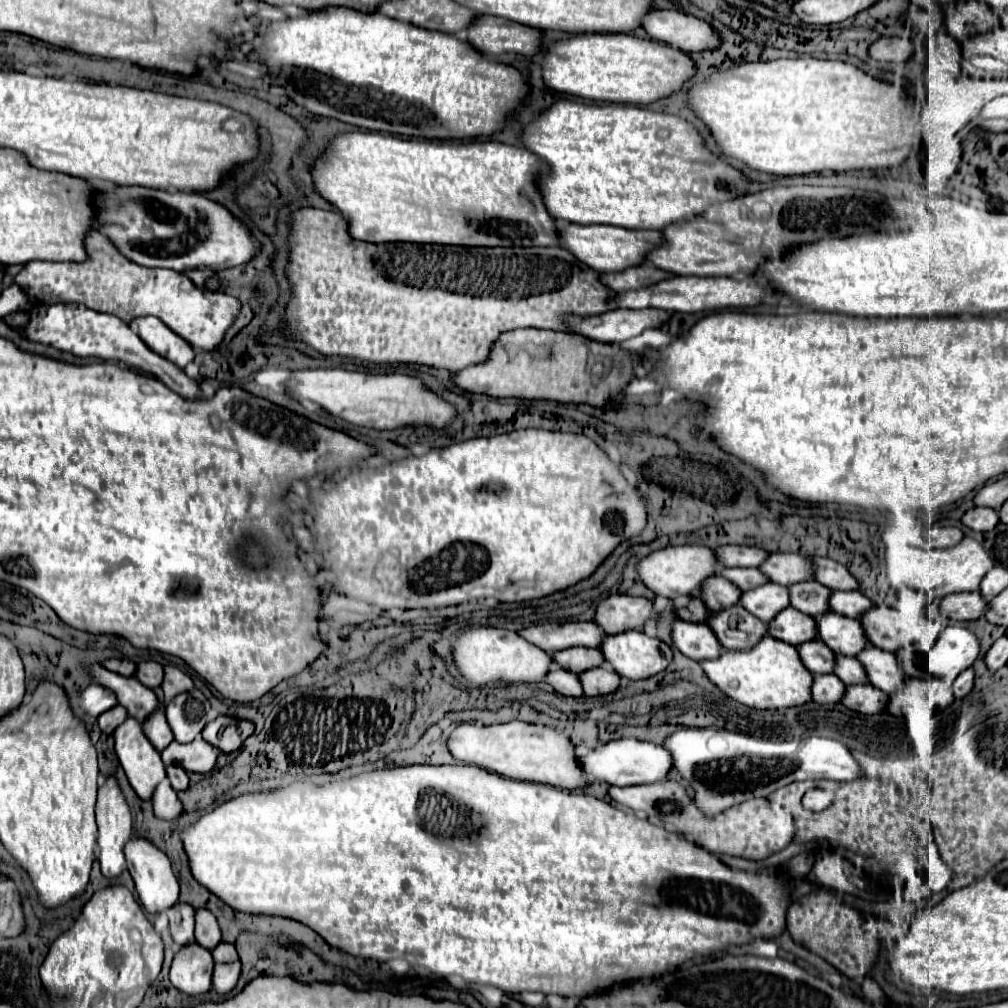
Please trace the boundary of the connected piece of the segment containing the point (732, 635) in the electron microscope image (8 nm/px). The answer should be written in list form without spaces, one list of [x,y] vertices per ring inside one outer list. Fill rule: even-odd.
[[[731,606],[719,614],[709,616],[707,626],[711,626],[727,650],[747,650],[757,646],[761,638],[767,636],[767,624],[749,614],[743,606]],[[737,632],[745,632],[747,638],[739,640]]]

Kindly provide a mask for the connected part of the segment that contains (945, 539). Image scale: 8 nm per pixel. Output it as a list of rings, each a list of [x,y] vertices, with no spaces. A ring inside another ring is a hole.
[[[931,528],[927,530],[927,540],[931,548],[951,548],[961,542],[965,534],[959,528]]]

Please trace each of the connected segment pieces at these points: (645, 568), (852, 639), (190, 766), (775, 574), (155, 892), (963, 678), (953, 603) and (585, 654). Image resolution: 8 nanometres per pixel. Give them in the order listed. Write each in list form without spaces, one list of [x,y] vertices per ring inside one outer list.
[[[667,546],[665,550],[657,550],[651,556],[643,558],[637,566],[639,576],[647,588],[665,598],[677,596],[695,596],[701,592],[703,582],[717,574],[717,556],[707,546]]]
[[[827,612],[817,618],[819,638],[835,650],[835,654],[855,656],[859,650],[867,648],[867,636],[859,620],[839,616],[837,612]]]
[[[199,736],[189,744],[179,744],[173,740],[161,752],[161,758],[165,766],[183,766],[183,770],[187,772],[209,774],[215,768],[217,750],[209,742],[203,742],[203,738]]]
[[[775,552],[761,566],[761,572],[767,574],[771,582],[777,582],[781,586],[793,586],[813,580],[813,560],[801,554]]]
[[[137,838],[137,840],[127,842],[125,858],[127,858],[127,868],[129,868],[129,872],[135,880],[135,890],[139,894],[139,900],[141,900],[141,904],[147,912],[157,914],[157,912],[163,912],[163,910],[167,910],[169,906],[173,906],[177,902],[179,882],[177,882],[177,876],[173,874],[171,860],[167,858],[165,852],[161,852],[147,838]]]
[[[969,668],[967,672],[961,672],[961,676],[957,676],[957,680],[953,682],[953,692],[957,698],[965,698],[971,690],[973,690],[973,680],[975,680],[975,672],[973,668]]]
[[[961,592],[945,596],[939,606],[951,620],[977,620],[987,610],[987,602],[981,592]]]
[[[567,648],[567,650],[553,654],[553,658],[559,666],[575,674],[581,674],[581,672],[587,672],[591,668],[605,664],[603,652],[599,648]]]

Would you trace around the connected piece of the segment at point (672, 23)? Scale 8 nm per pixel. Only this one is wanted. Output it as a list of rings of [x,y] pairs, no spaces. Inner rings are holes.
[[[653,10],[643,18],[643,28],[653,40],[683,52],[717,50],[721,46],[721,36],[709,22],[683,12]]]

